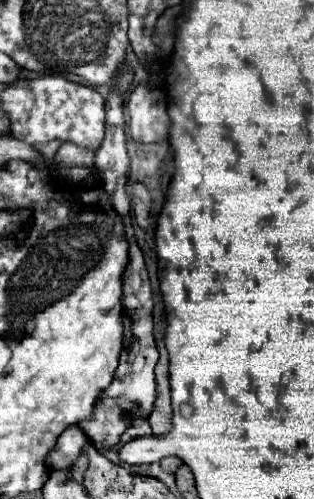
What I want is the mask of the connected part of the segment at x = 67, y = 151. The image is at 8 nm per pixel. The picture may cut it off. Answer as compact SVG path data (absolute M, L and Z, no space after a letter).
M70 142L70 144L62 144L62 146L58 148L56 160L58 160L58 164L64 162L64 166L74 166L74 164L92 166L94 152L92 152L92 150L82 150L80 146L74 146L74 144Z

